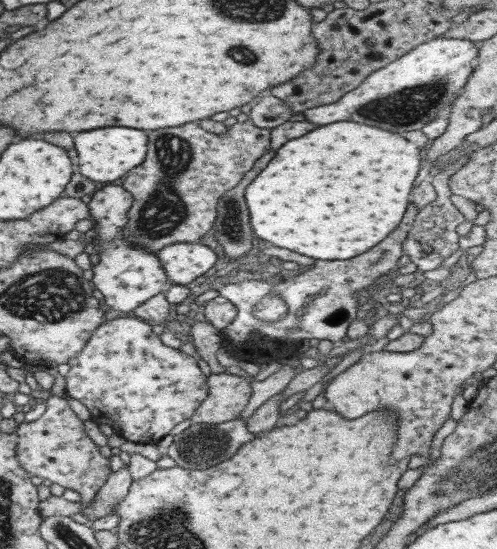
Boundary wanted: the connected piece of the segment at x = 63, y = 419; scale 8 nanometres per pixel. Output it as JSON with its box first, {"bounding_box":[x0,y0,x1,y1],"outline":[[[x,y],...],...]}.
{"bounding_box":[16,394,111,505],"outline":[[[50,394],[43,402],[46,408],[42,415],[34,421],[19,423],[16,429],[16,458],[29,475],[77,491],[81,496],[80,504],[86,505],[111,473],[109,457],[103,456],[87,437],[83,422],[69,408],[65,398]]]}

